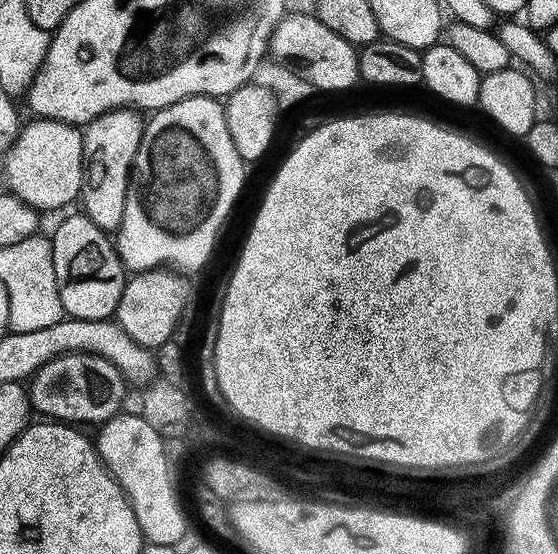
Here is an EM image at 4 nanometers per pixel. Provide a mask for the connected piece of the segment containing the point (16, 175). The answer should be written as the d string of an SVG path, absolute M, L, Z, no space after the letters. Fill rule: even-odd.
M32 118L21 127L20 133L11 146L9 146L4 160L4 180L8 183L7 191L16 196L24 204L47 214L55 208L64 208L73 199L79 197L81 188L84 187L84 155L82 142L84 137L79 127L63 124L60 120L45 120Z

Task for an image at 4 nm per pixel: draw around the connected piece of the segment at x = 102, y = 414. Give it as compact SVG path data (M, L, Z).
M73 352L71 356L59 356L51 365L43 369L42 376L36 378L28 388L28 398L33 409L41 417L56 422L67 422L72 426L94 424L100 426L104 421L120 412L120 403L126 391L126 381L120 371L100 356L90 356L87 352Z

